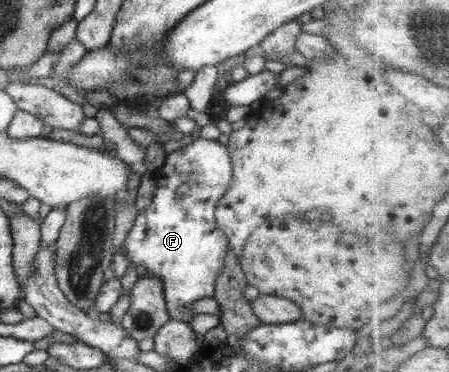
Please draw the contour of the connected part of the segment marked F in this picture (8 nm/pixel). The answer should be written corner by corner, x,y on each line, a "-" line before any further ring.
191,137
181,148
166,155
164,165
151,173
157,189
151,204
138,213
135,224
128,233
124,244
130,265
135,264
139,279
144,276
160,278
163,283
166,307
171,318
189,323
195,316
188,308
193,302
214,295
215,281
221,272
226,254
231,251
229,240
217,226
216,204
228,189
232,179
232,164
226,145
215,139

